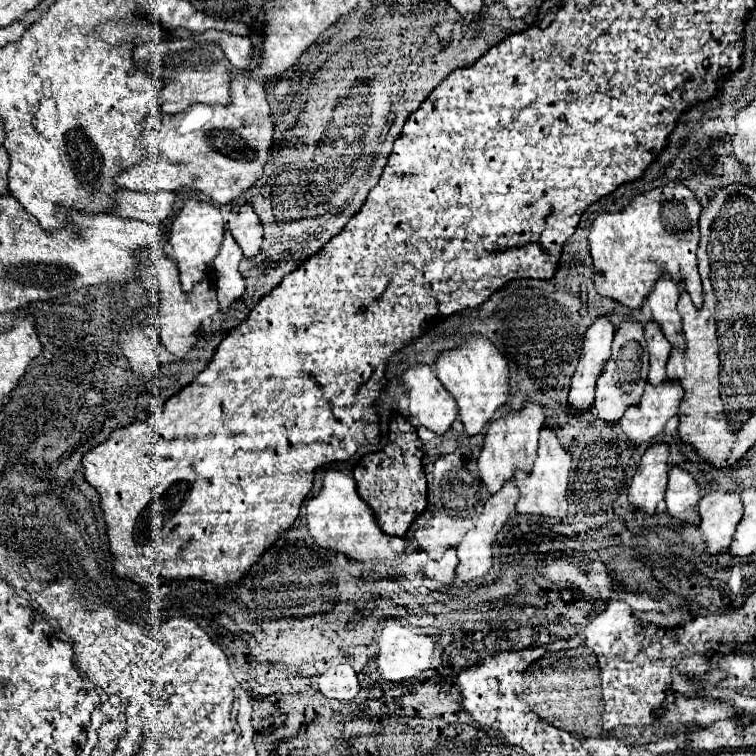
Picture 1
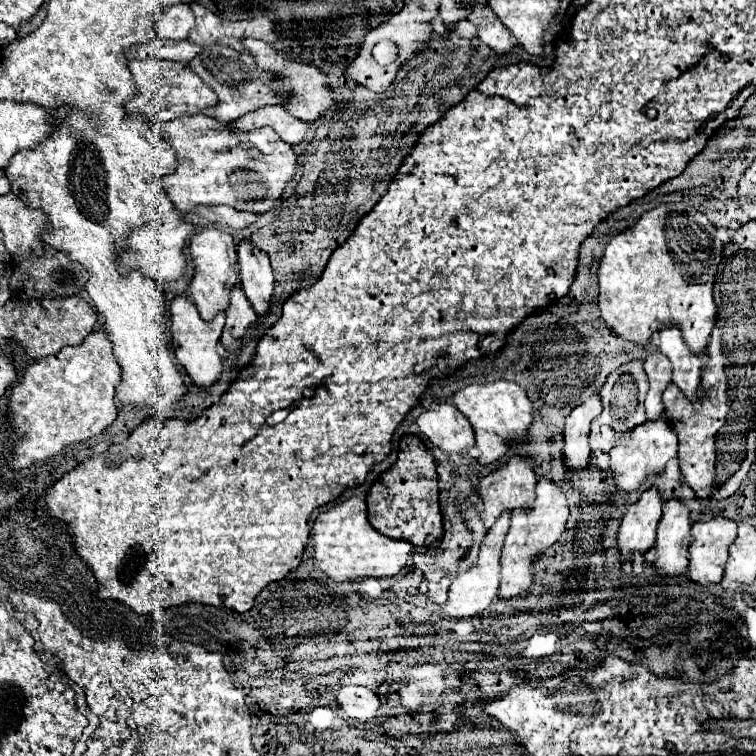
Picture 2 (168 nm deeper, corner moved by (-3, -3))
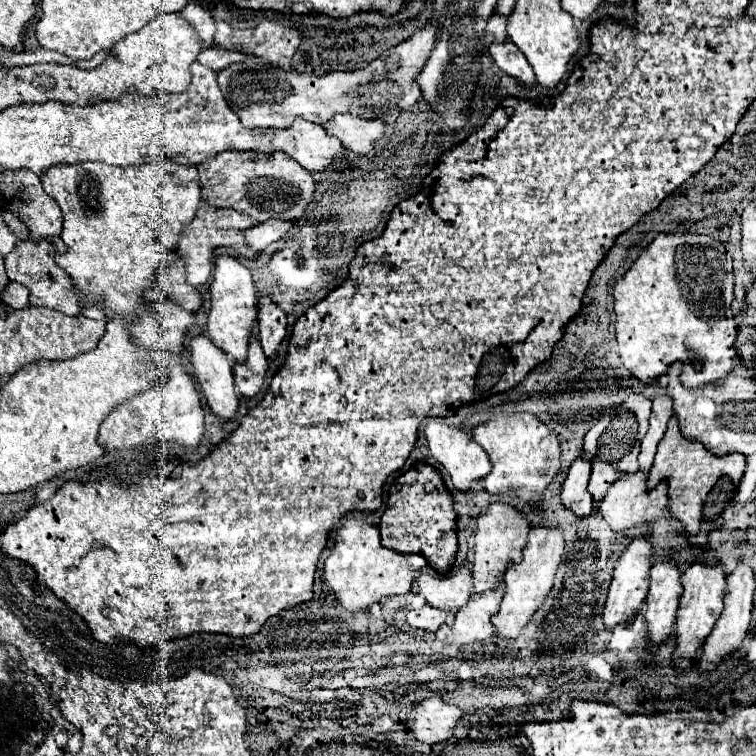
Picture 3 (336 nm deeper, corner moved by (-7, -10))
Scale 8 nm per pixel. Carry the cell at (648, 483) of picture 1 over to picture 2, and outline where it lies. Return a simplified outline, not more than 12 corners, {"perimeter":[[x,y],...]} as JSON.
{"perimeter":[[650,488],[618,530],[620,562],[654,546],[662,500]]}

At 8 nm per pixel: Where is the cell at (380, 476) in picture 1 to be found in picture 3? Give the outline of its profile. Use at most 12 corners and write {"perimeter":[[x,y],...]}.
{"perimeter":[[436,467],[390,485],[382,545],[454,563],[456,511]]}

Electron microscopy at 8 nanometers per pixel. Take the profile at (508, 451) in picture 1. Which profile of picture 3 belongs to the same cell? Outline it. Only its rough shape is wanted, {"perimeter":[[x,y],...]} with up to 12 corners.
{"perimeter":[[490,503],[476,519],[474,593],[522,559],[530,523]]}

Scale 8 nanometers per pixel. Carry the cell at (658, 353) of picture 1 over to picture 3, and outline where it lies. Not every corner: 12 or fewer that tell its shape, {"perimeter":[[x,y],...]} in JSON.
{"perimeter":[[670,397],[652,399],[652,415],[642,449],[638,455],[640,469],[650,471],[656,445],[666,431],[674,409]]}

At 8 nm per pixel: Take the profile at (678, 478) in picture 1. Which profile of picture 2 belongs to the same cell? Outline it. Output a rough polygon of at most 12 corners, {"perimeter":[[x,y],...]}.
{"perimeter":[[668,500],[652,566],[660,578],[688,568],[690,512]]}

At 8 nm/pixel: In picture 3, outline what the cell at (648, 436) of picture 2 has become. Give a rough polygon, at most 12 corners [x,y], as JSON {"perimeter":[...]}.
{"perimeter":[[642,471],[620,475],[598,511],[614,531],[658,519],[668,501]]}

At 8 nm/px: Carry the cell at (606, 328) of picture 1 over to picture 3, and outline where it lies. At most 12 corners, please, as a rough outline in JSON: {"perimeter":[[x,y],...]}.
{"perimeter":[[576,457],[562,485],[562,503],[576,515],[592,513],[586,491],[590,463]]}

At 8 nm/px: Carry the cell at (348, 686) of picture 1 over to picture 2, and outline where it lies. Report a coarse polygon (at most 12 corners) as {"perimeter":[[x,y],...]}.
{"perimeter":[[342,686],[340,708],[358,722],[378,722],[378,696]]}

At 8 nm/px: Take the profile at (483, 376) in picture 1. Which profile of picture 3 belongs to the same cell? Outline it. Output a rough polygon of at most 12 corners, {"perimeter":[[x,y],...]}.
{"perimeter":[[532,413],[472,427],[488,493],[542,501],[560,445]]}

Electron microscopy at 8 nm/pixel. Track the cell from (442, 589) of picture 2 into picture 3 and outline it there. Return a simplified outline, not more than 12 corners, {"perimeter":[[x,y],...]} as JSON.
{"perimeter":[[422,605],[406,623],[436,631],[442,623],[454,623],[454,613]]}

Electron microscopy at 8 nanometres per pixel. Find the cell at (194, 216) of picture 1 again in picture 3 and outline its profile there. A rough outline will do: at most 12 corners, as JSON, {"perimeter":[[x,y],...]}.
{"perimeter":[[232,255],[214,259],[206,323],[212,343],[246,359],[258,293]]}

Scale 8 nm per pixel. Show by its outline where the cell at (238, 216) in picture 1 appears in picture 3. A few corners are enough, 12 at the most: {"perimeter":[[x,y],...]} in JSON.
{"perimeter":[[270,299],[258,301],[258,335],[268,359],[286,335],[286,313]]}

